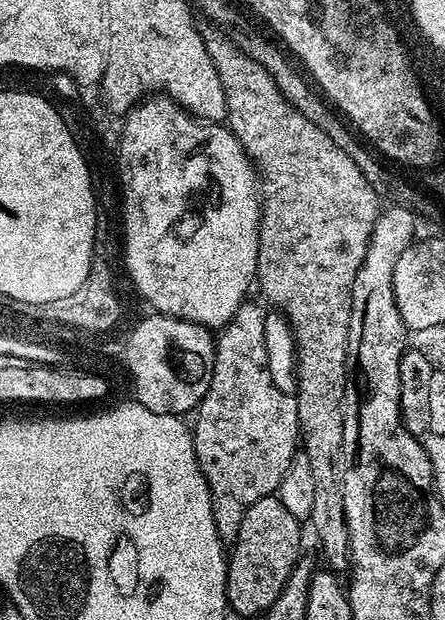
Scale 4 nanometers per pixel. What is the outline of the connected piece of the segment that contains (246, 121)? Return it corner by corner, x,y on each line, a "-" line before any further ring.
205,38
205,47
225,89
225,113
230,132
245,149
253,163
259,183
261,223
255,286
277,310
285,313
293,342
297,345
297,424
299,442
307,460
311,460
315,508
308,521
317,533
321,554
337,572
349,568
349,533
343,512
341,483
341,445
343,444
343,408
345,407
345,357
351,324
351,296
355,276
363,264
367,244
383,202
377,199
374,183
360,171
347,153
339,149
315,124
285,98
276,80
254,58
239,52
225,38

